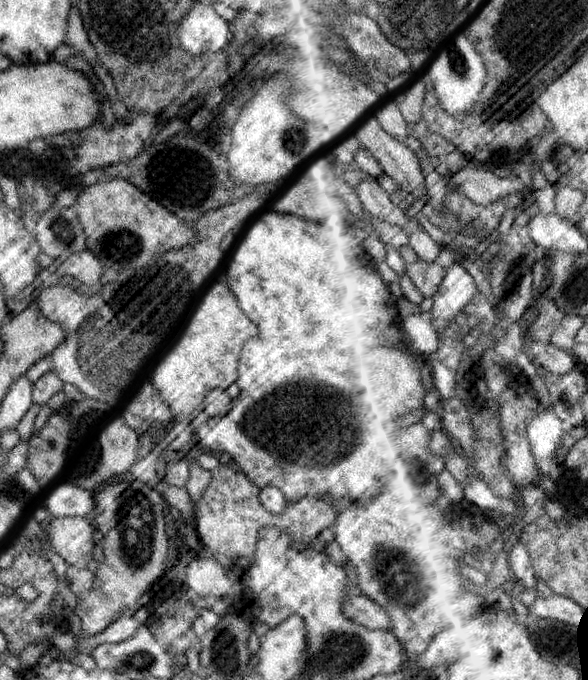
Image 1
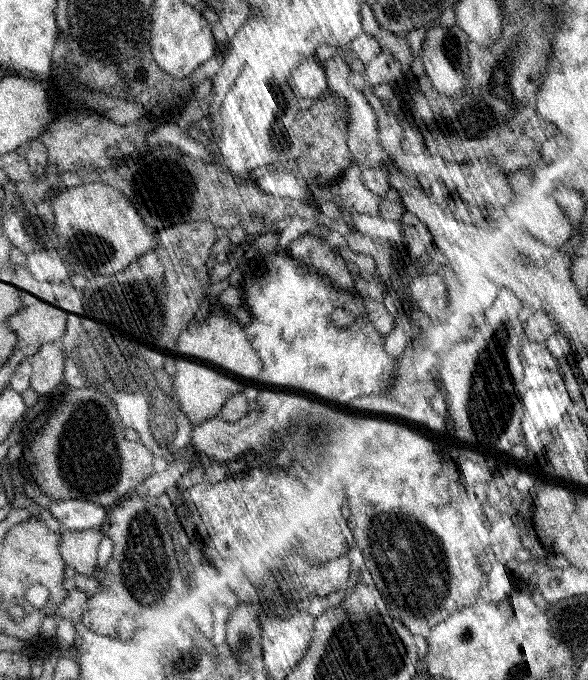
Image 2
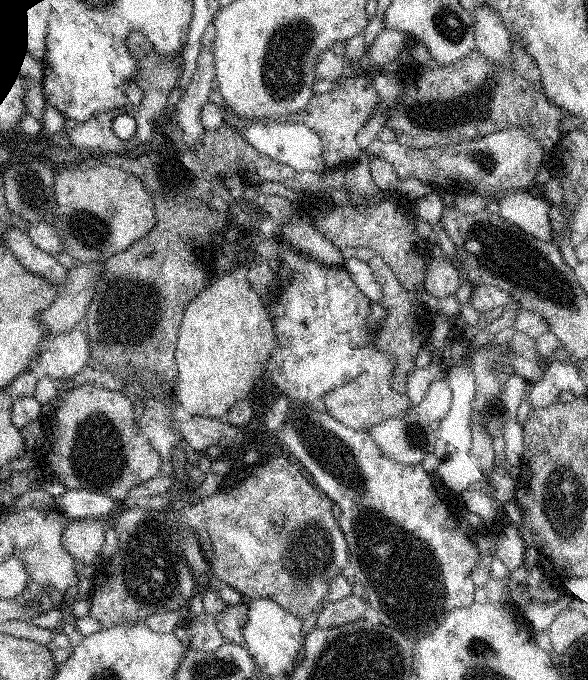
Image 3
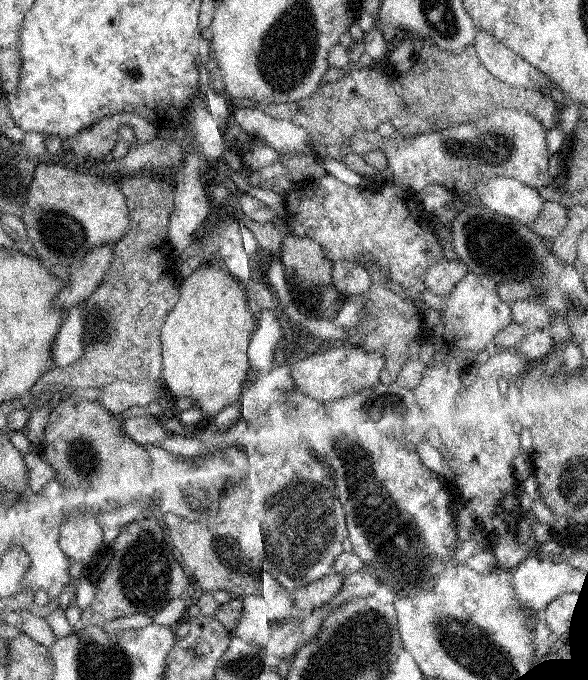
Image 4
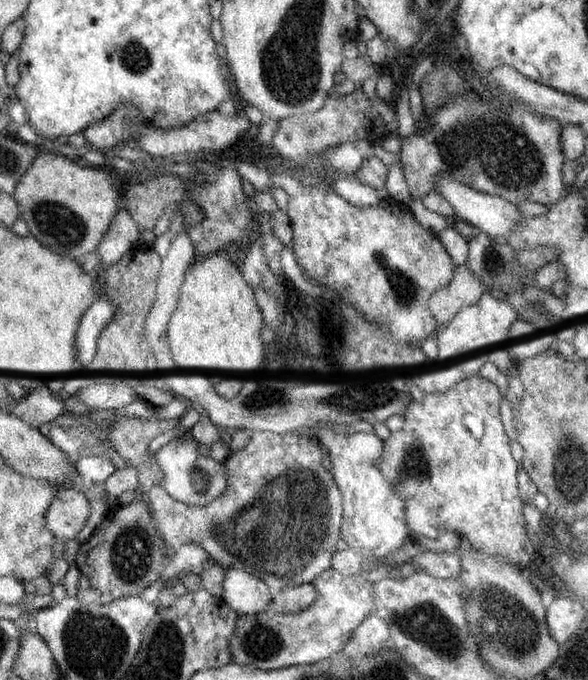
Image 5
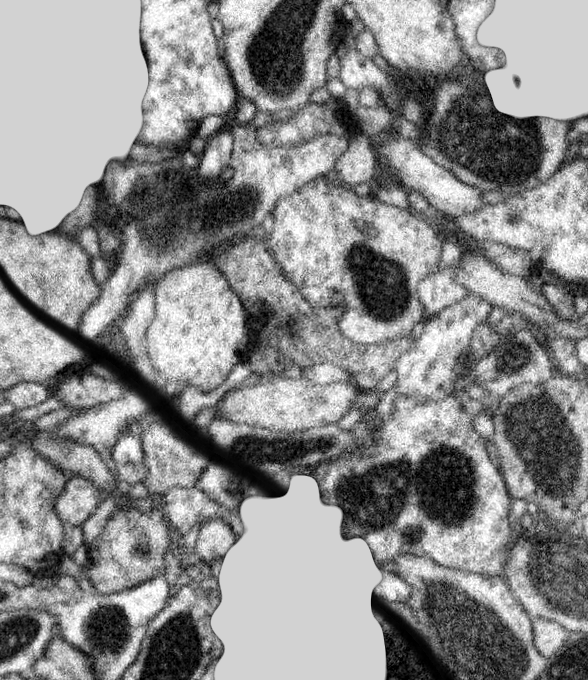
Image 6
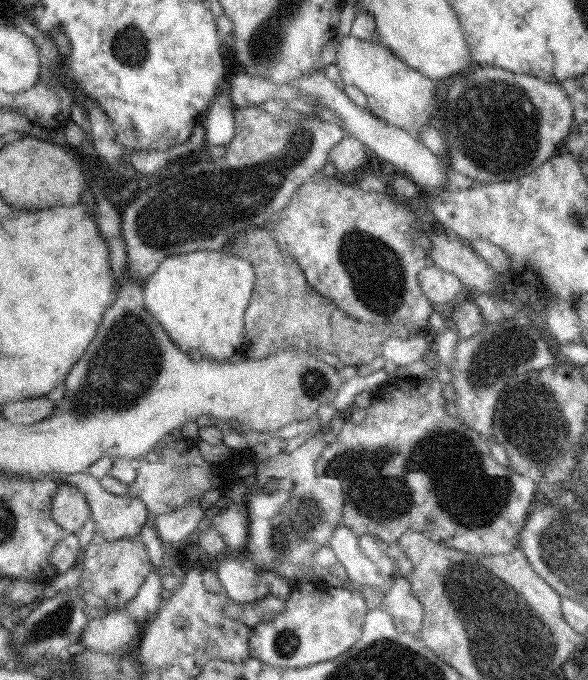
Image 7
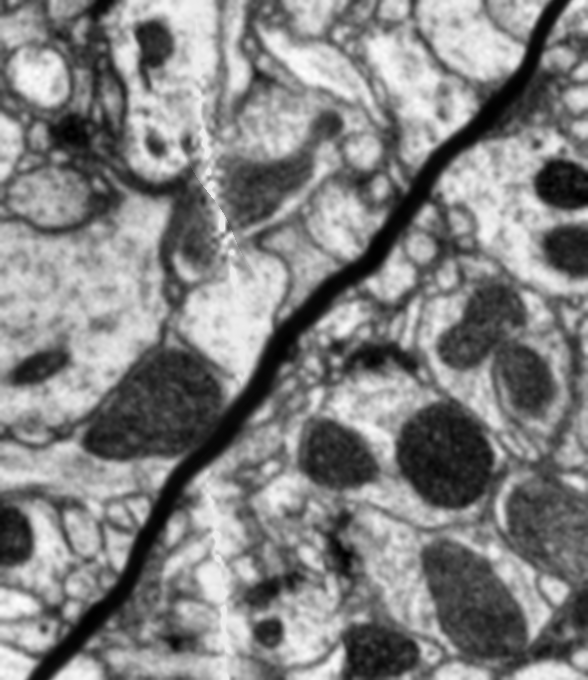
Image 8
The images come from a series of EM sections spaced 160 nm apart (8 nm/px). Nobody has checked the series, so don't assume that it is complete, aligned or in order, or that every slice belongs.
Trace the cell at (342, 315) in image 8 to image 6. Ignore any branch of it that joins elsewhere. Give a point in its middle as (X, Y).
(430, 371)

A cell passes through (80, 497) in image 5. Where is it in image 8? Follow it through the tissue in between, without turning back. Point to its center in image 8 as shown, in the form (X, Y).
(81, 529)

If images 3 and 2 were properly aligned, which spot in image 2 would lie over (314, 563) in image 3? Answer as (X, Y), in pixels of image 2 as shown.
(321, 549)

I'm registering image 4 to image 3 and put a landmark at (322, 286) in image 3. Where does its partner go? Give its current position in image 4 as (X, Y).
(323, 284)

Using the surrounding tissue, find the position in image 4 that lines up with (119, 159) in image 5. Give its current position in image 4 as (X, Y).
(113, 168)

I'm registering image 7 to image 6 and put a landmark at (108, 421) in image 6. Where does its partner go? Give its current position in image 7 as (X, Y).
(77, 440)

